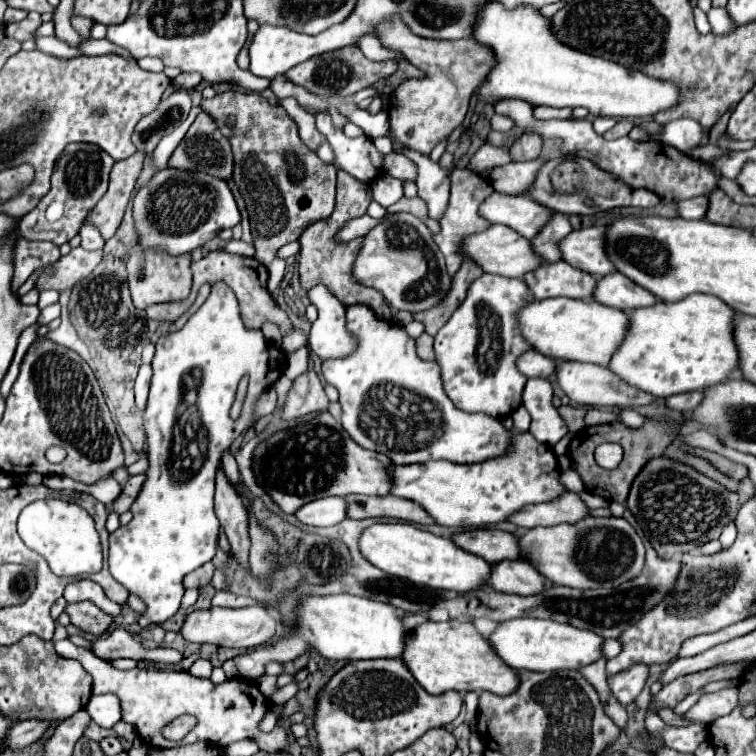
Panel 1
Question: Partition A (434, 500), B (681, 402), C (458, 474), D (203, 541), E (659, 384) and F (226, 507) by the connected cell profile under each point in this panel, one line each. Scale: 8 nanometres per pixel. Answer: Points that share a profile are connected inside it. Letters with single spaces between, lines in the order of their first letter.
A C
B
D
E
F

